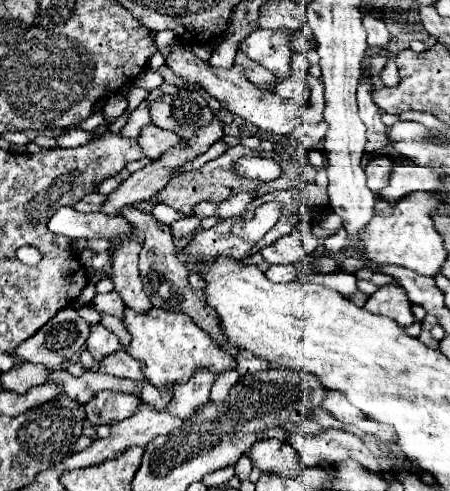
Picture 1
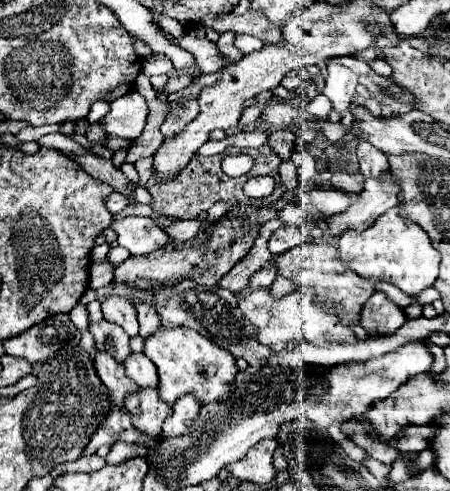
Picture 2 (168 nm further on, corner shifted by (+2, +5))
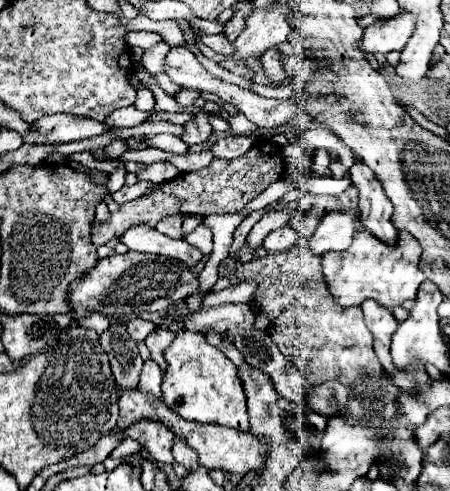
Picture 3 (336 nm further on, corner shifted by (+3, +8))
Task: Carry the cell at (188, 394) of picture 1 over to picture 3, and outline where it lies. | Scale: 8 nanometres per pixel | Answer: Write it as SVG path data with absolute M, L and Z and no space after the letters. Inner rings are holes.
M175 436L175 440L173 440L173 456L175 456L175 462L183 464L187 470L193 470L199 466L197 452L193 448L189 448L185 444L185 440L181 440L181 436Z

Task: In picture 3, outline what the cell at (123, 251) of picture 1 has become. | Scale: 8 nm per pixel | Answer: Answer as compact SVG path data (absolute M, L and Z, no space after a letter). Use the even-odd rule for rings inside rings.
M157 326L157 328L145 338L145 344L147 344L147 348L151 350L151 358L153 358L163 370L167 368L167 364L165 364L165 360L163 360L163 352L165 352L165 348L171 344L173 336L175 336L175 334L173 334L169 328Z

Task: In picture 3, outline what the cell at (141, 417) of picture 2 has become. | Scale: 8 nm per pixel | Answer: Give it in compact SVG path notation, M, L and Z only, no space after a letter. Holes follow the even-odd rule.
M135 420L125 434L133 440L137 440L159 464L171 464L171 444L173 444L173 432L159 420Z

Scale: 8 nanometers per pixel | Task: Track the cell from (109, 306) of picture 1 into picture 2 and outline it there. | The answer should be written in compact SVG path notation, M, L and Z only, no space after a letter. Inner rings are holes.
M106 297L106 301L102 303L102 311L104 311L104 319L118 323L130 337L138 335L138 313L134 311L134 305L122 297Z

